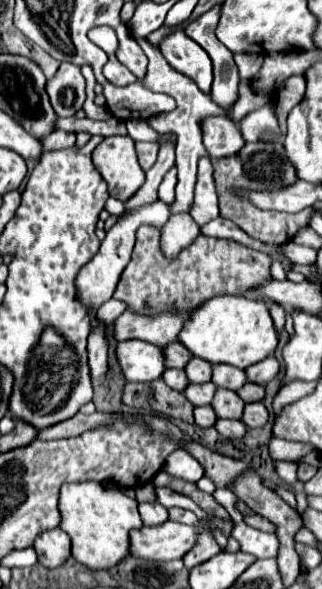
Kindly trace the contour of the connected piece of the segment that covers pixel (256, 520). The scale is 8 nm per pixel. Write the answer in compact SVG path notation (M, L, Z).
M257 513L245 515L245 523L251 525L251 527L255 527L255 529L261 529L261 531L273 531L273 525L271 525L265 517L261 517L261 515L257 515Z

